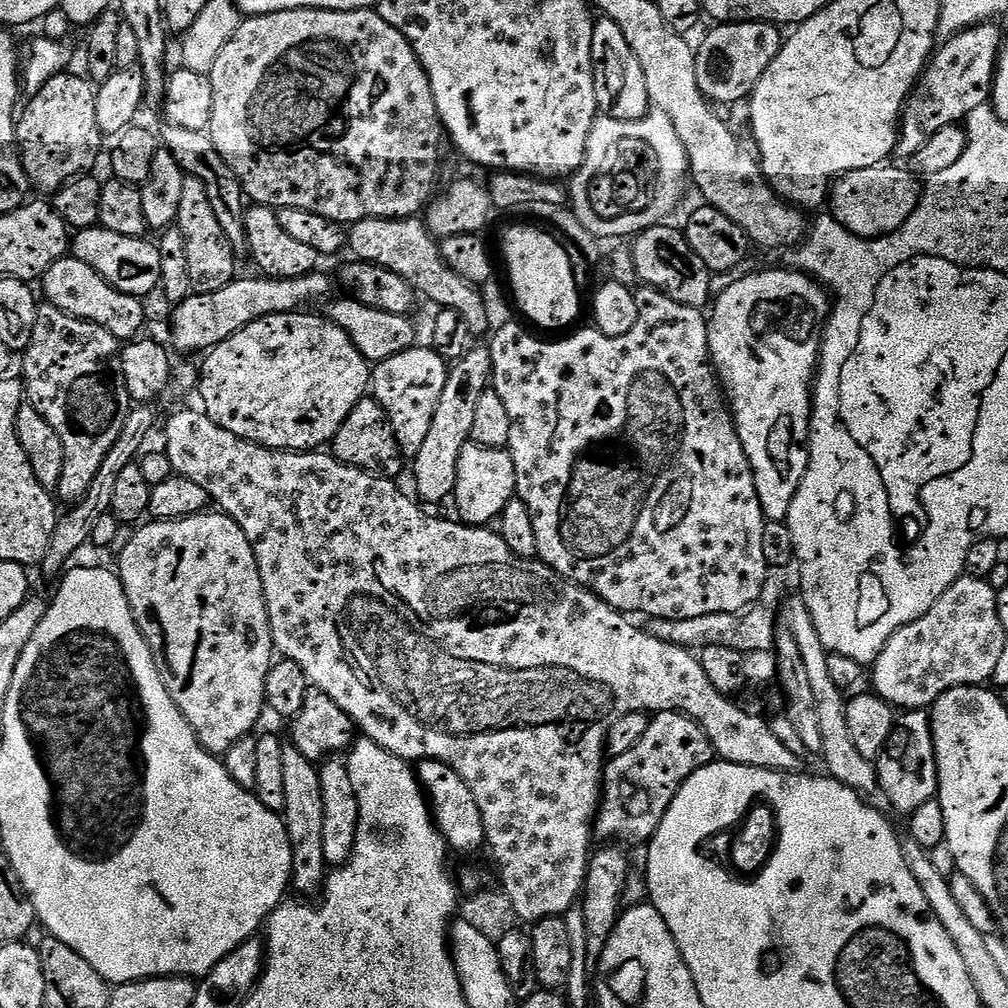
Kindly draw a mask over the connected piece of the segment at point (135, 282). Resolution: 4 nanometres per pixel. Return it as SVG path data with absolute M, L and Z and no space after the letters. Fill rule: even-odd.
M99 226L79 229L71 237L70 252L78 258L78 262L86 262L93 270L98 270L110 286L119 292L131 296L144 296L160 287L161 259L157 245L148 238L126 238L126 234L114 234L114 230L106 230Z

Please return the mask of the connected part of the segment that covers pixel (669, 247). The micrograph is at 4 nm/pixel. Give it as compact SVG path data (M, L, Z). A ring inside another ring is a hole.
M667 223L657 224L655 228L646 228L635 237L630 251L636 267L636 279L641 285L657 288L662 294L682 302L682 306L694 306L704 310L713 299L713 273L708 271L706 262L694 254L687 235L676 228L668 228Z

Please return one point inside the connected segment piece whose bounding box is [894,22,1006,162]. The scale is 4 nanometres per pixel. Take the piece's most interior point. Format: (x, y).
(958, 80)

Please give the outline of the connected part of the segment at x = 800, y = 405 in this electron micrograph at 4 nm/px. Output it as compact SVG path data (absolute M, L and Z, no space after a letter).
M799 270L787 271L752 272L749 276L744 276L741 280L734 281L721 296L719 293L715 297L714 303L710 308L710 315L707 317L708 354L712 358L713 369L722 385L726 403L732 414L732 421L736 423L736 433L742 442L742 450L746 450L746 458L752 467L758 498L762 502L764 519L768 522L772 522L772 520L787 521L790 514L790 502L794 502L794 494L806 474L806 466L808 465L808 435L812 425L812 390L816 379L816 370L820 363L820 341L824 335L824 324L828 320L830 311L829 293L817 281L813 280L811 276L804 275Z

